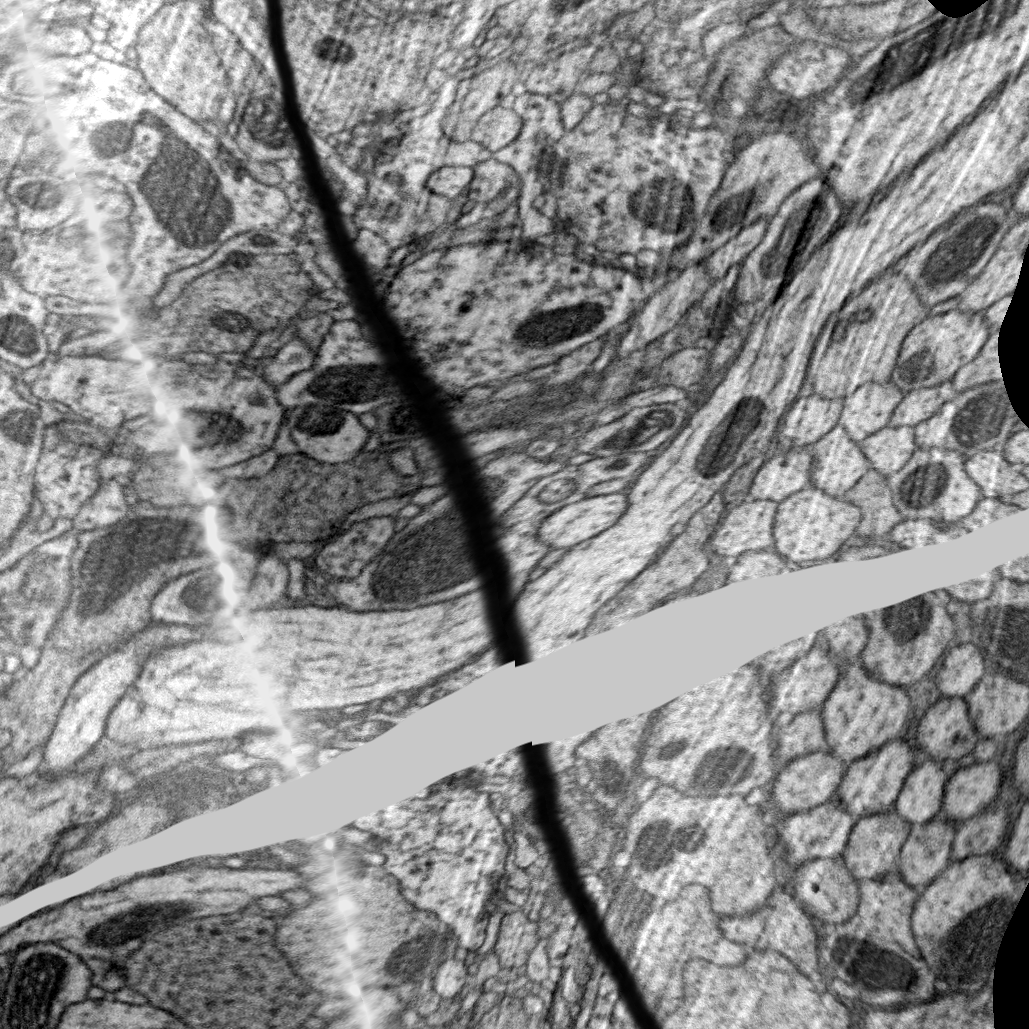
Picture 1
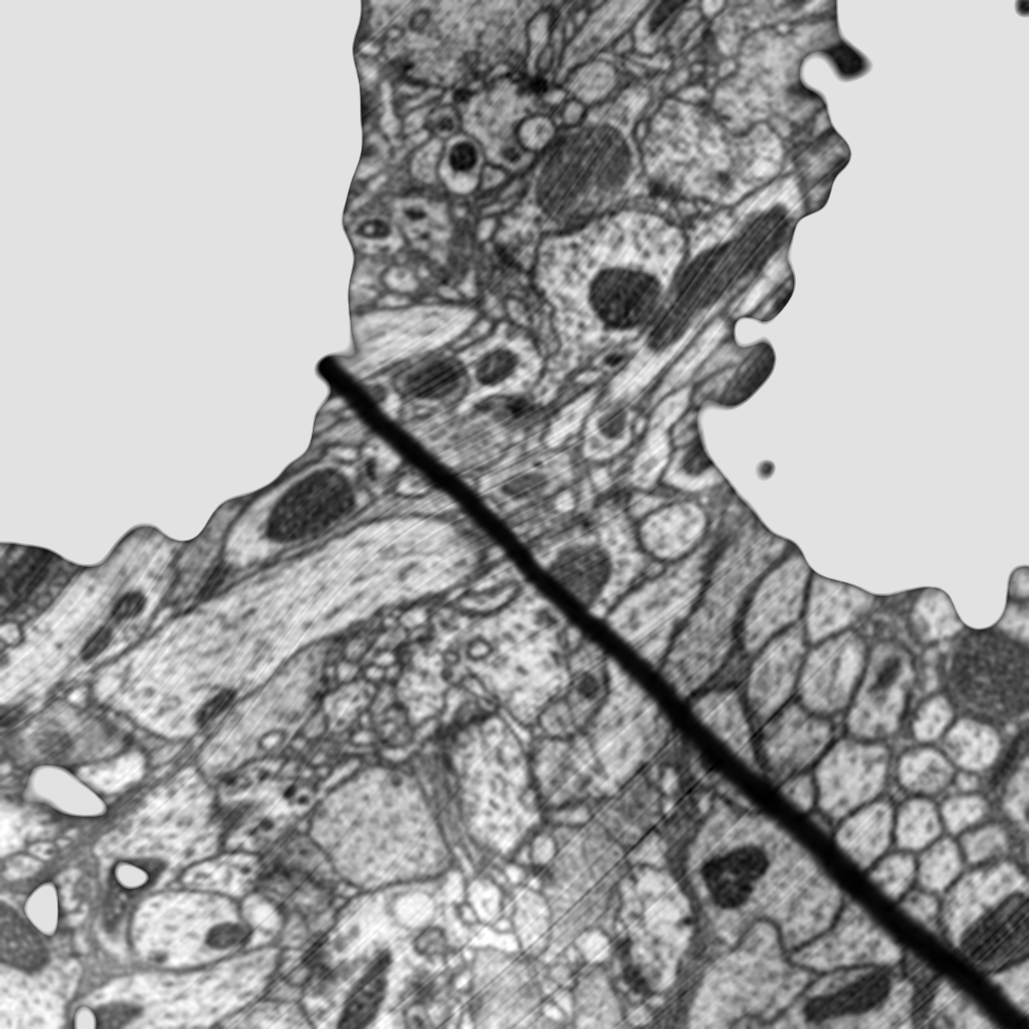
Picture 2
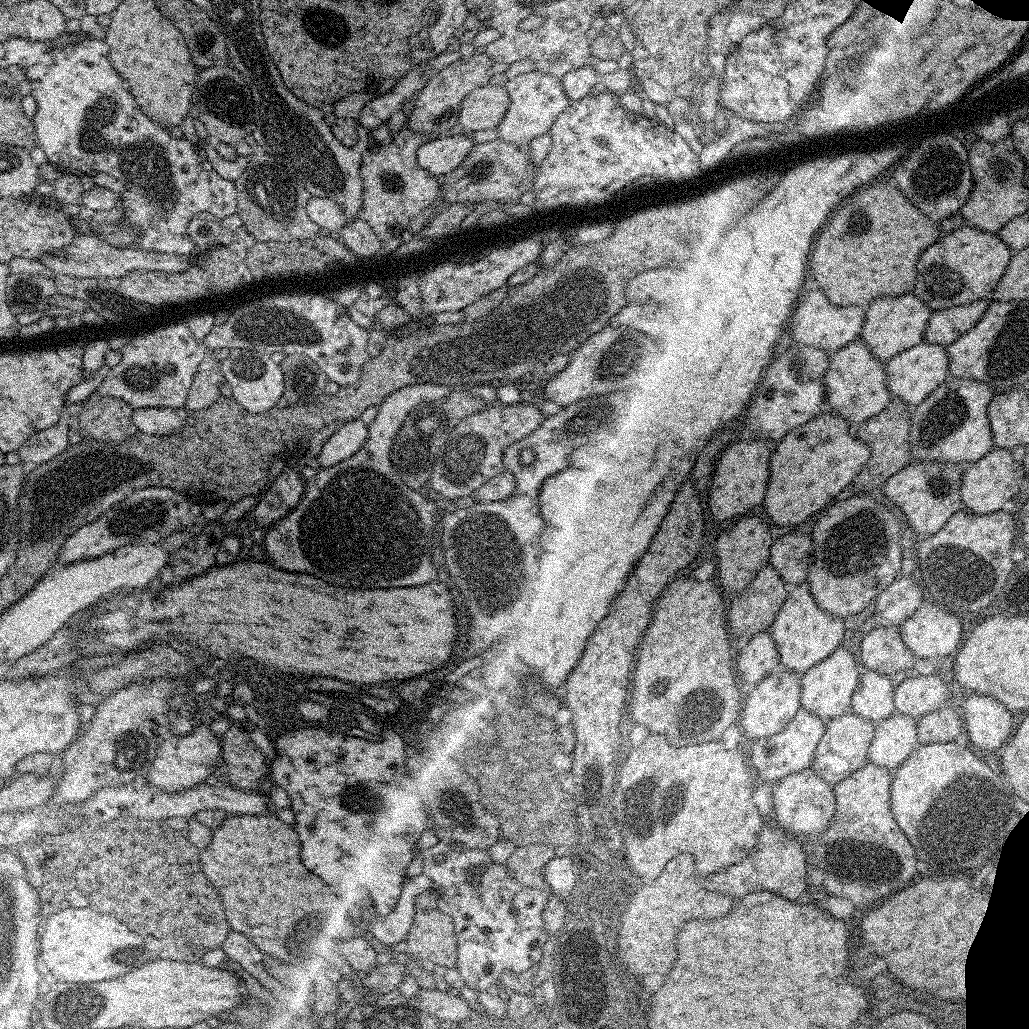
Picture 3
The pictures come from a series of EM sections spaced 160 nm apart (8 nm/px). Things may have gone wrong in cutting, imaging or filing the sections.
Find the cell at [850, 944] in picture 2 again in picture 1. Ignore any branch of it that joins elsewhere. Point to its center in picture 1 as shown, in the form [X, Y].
[787, 930]

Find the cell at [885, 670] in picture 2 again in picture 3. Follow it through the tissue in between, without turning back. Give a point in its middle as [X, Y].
[854, 555]

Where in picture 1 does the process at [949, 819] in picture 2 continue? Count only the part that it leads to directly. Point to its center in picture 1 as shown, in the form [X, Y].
[963, 793]

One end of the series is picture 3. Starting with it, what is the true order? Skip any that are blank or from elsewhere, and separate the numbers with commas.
3, 1, 2

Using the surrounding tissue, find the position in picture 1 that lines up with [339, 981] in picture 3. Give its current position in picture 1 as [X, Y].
[436, 1025]

